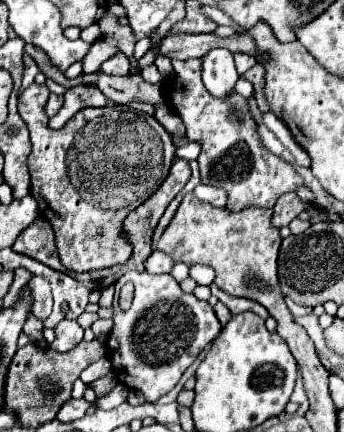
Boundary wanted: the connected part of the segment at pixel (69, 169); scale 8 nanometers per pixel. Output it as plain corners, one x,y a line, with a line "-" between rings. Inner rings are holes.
32,83
32,85
30,85
28,89
24,89
24,91
20,93
20,97
18,97
18,113
20,113
20,117
22,117
22,119
26,121
26,125
28,125
30,141
32,143
32,153
28,155
28,169
30,169
30,173
32,173
32,185
30,185
30,187
32,187
32,197
38,201
38,207
42,207
42,209
40,209
40,215
42,215
46,221
50,221
50,225
52,225
52,229
54,229
54,233
56,233
56,247
58,247
60,261
62,261
62,265
64,265
68,271
92,271
92,269
104,269
104,267
112,267
112,265
118,265
118,263
126,263
126,261
130,259
130,255
132,255
132,243
128,241
128,235
126,235
126,231
124,231
124,227
122,227
124,217
126,217
136,205
140,205
142,201
146,201
148,197
152,197
152,195
158,191
158,187
162,185
162,181
164,181
164,179
168,177
168,173
170,173
172,161
174,161
174,157
176,157
176,145
174,145
170,133
168,133
152,115
142,113
142,111
136,111
136,109
132,109
132,107
128,107
128,105
104,105
104,107
86,107
86,109
80,109
72,119
68,119
68,123
66,123
62,129
52,131
52,129
48,127
48,115
46,115
46,111
44,111
46,101
48,101
48,87
46,87
46,85
36,85
36,83
-
78,133
86,133
88,141
84,139
84,143
78,143
78,145
76,145
76,147
78,147
78,149
76,149
78,155
72,155
70,149
74,147
74,139
76,139

